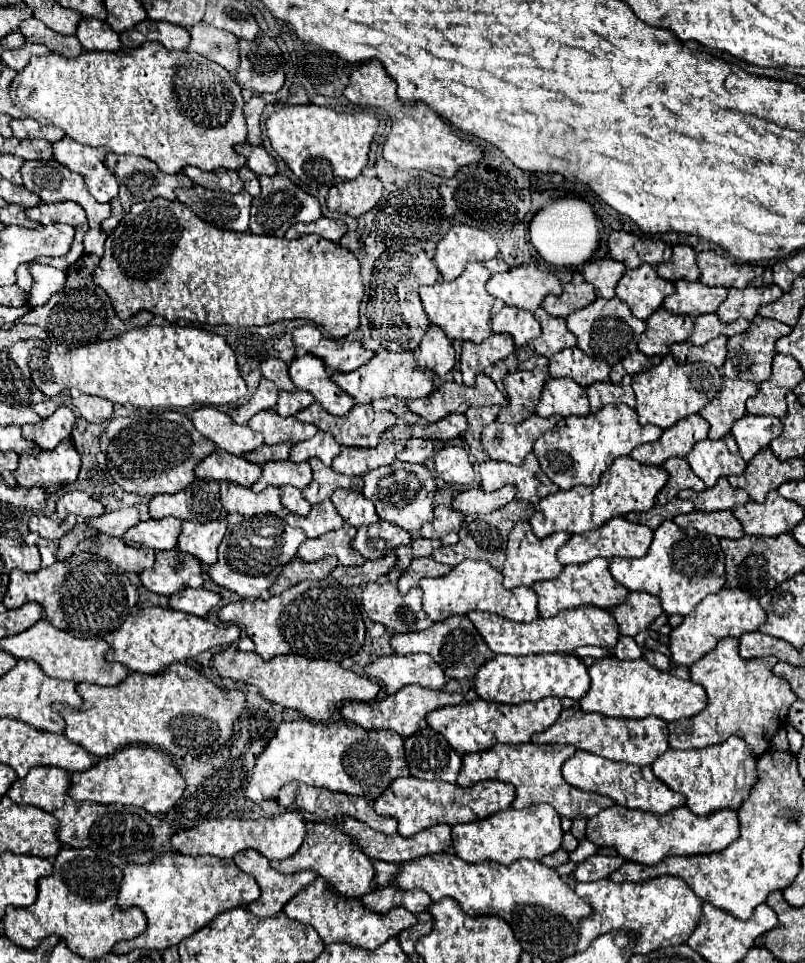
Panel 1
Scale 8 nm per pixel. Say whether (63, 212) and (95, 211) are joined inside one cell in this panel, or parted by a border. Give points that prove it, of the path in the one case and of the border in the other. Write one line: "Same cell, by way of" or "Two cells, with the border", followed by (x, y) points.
Two cells, with the border (41, 202), (59, 203), (62, 201), (71, 201), (80, 204), (83, 207), (83, 210), (86, 212), (89, 226)

